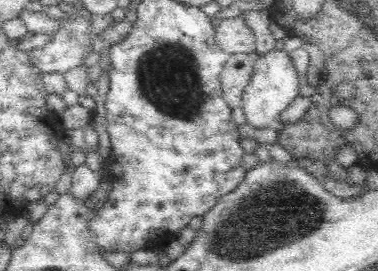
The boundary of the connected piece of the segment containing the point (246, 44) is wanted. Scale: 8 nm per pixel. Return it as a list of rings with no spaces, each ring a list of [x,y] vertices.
[[[238,17],[216,21],[214,29],[217,46],[229,56],[257,51],[256,38]]]

